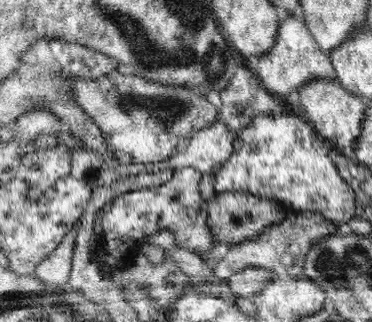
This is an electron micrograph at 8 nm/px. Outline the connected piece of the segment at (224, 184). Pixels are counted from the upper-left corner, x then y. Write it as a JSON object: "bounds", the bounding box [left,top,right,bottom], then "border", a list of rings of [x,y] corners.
{"bounds":[213,113,355,224],"border":[[[282,113],[277,115],[263,115],[255,118],[250,124],[243,128],[239,132],[238,136],[234,138],[233,149],[231,157],[224,163],[224,168],[219,169],[213,178],[216,193],[223,192],[241,192],[249,195],[259,196],[268,200],[277,200],[289,208],[293,208],[297,212],[309,212],[309,213],[319,213],[323,219],[333,221],[335,224],[343,224],[349,220],[353,220],[355,214],[355,192],[351,189],[349,184],[344,182],[344,179],[337,170],[336,165],[330,160],[329,157],[329,147],[325,143],[325,139],[321,137],[316,130],[309,124],[309,122],[299,118],[299,116],[288,116]]]}

